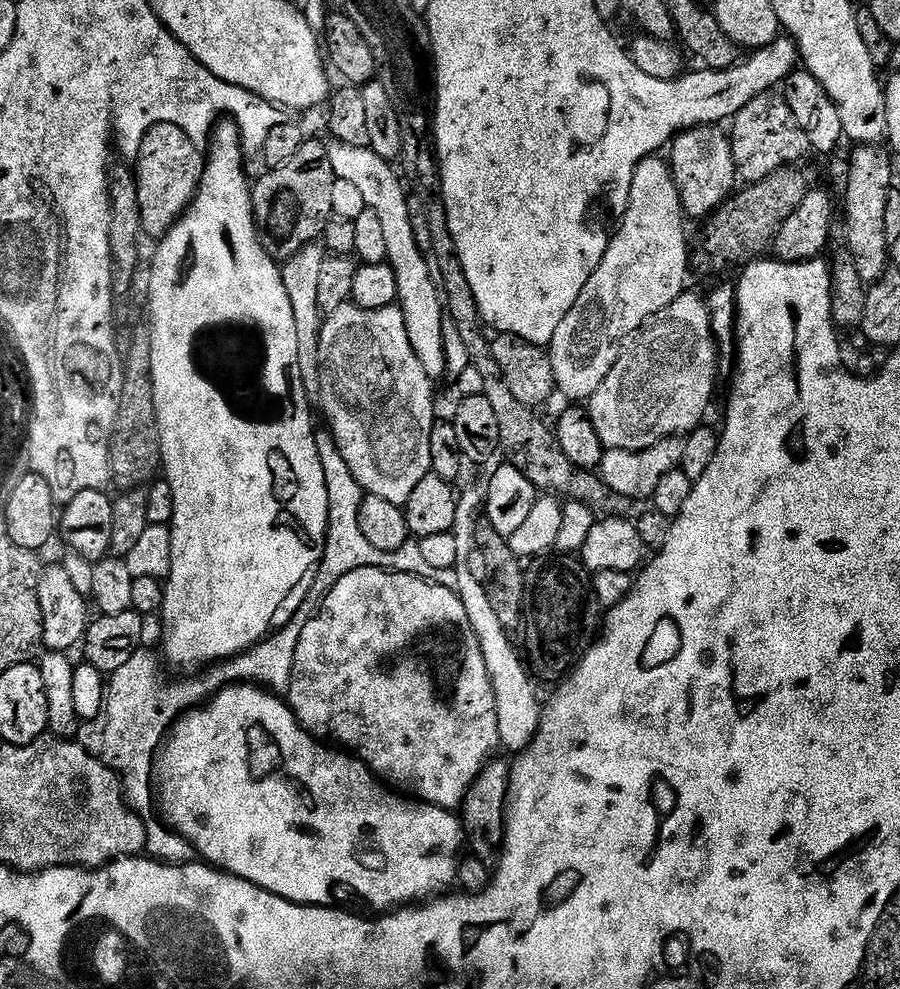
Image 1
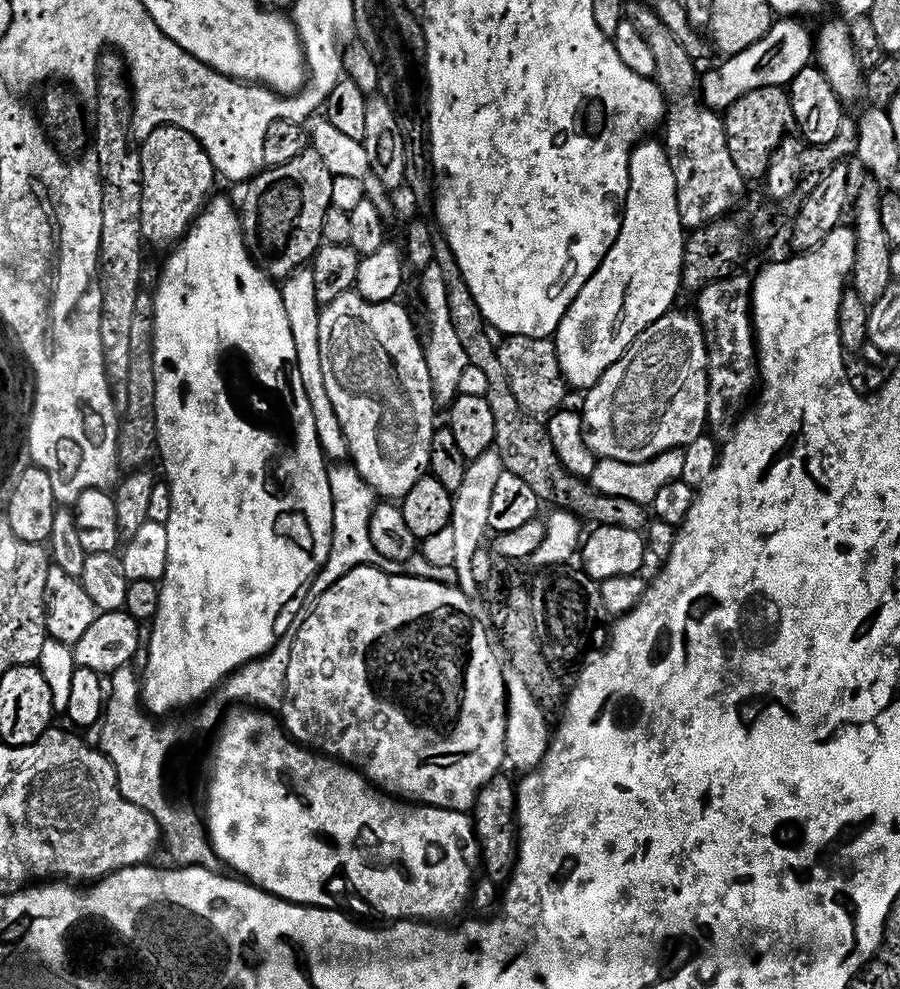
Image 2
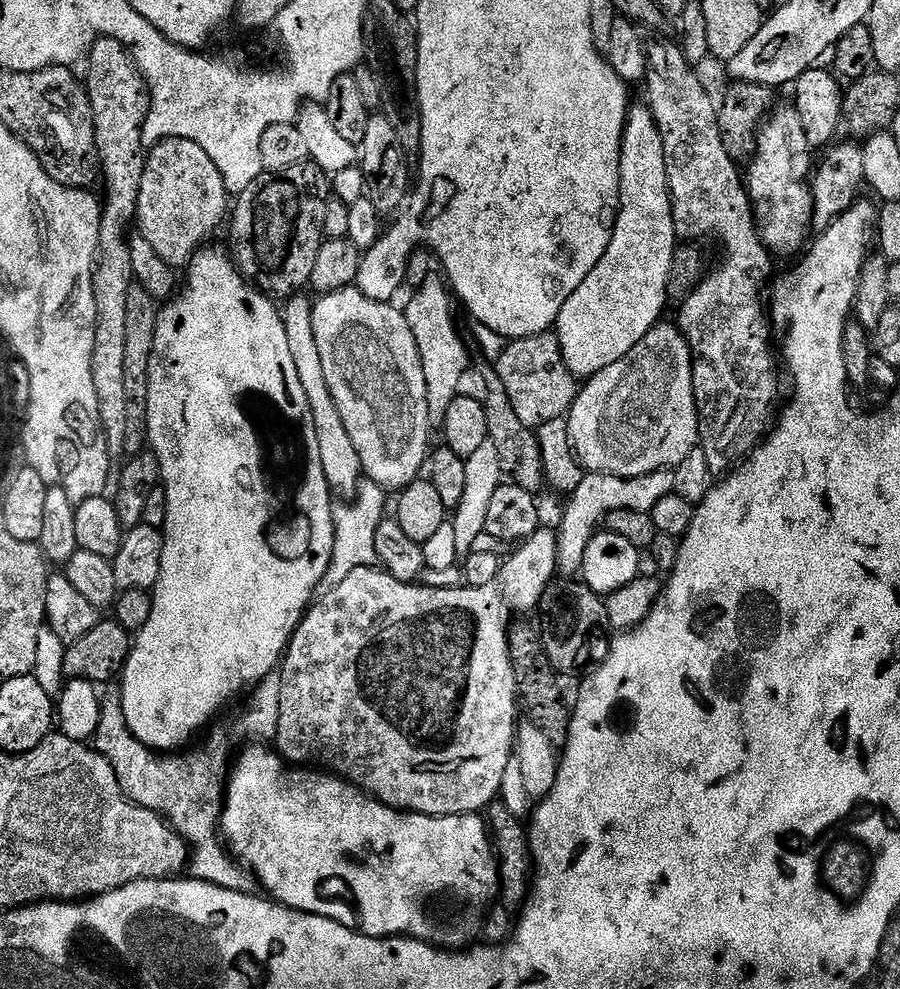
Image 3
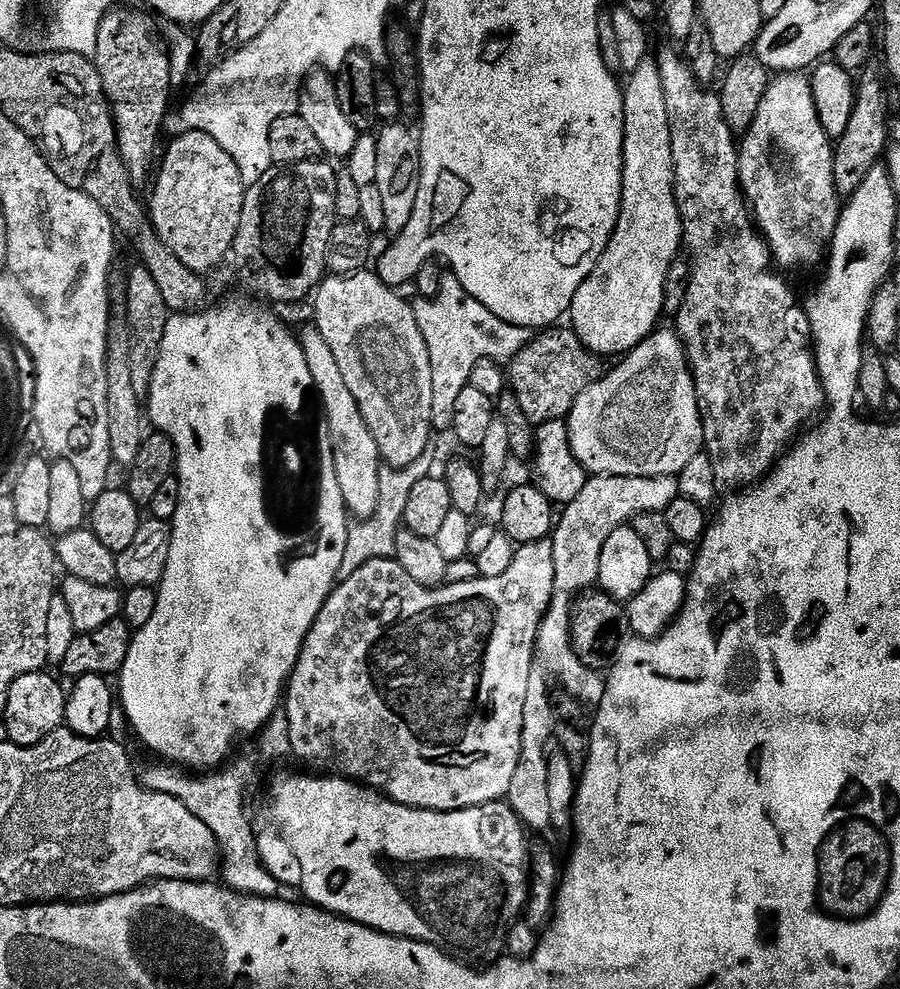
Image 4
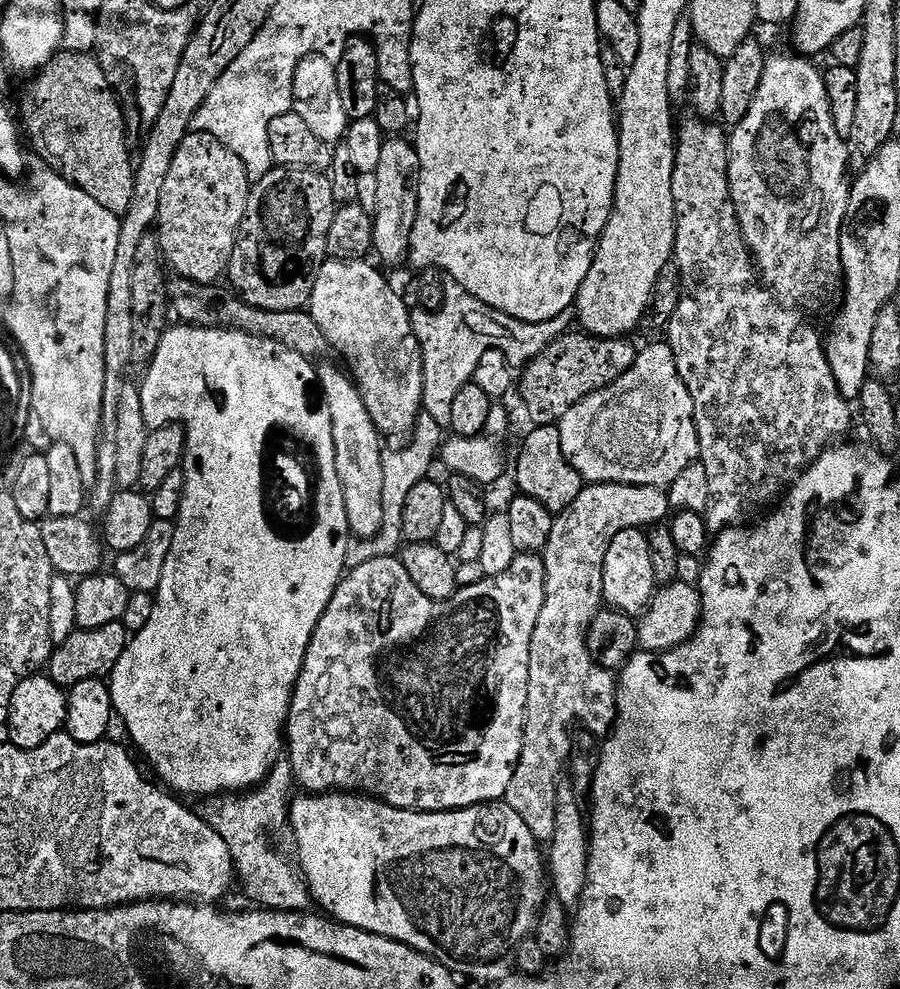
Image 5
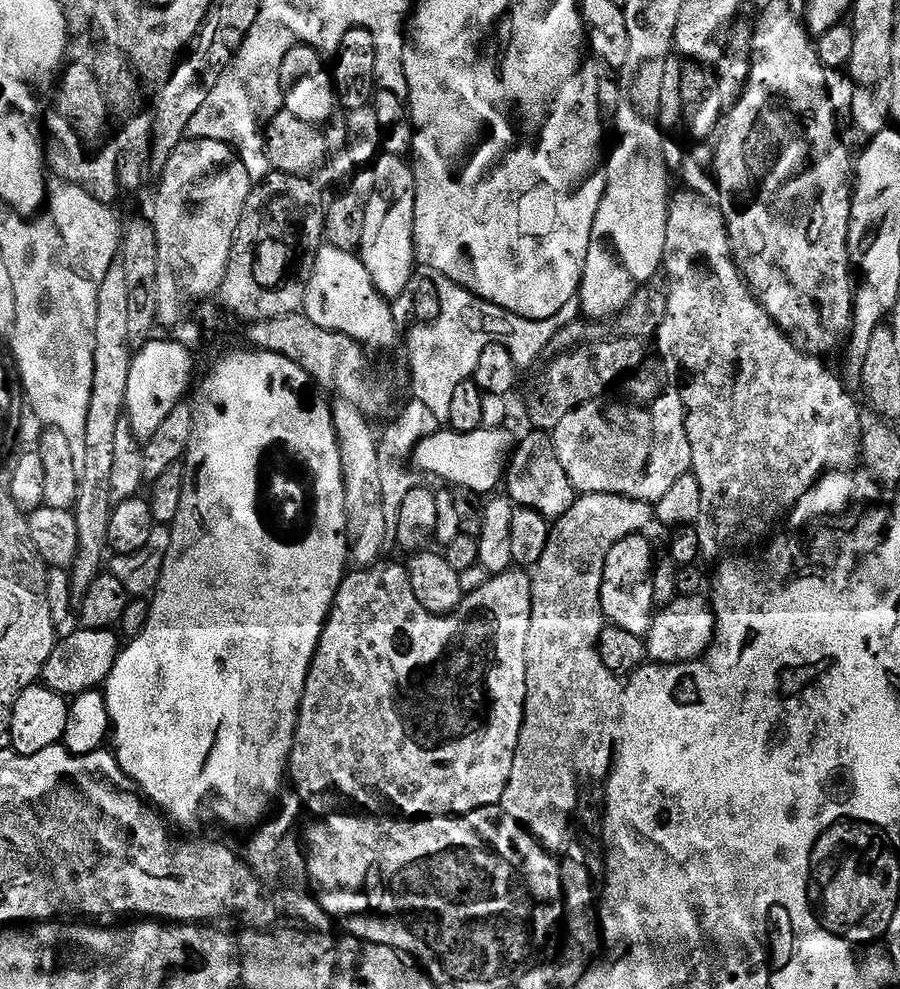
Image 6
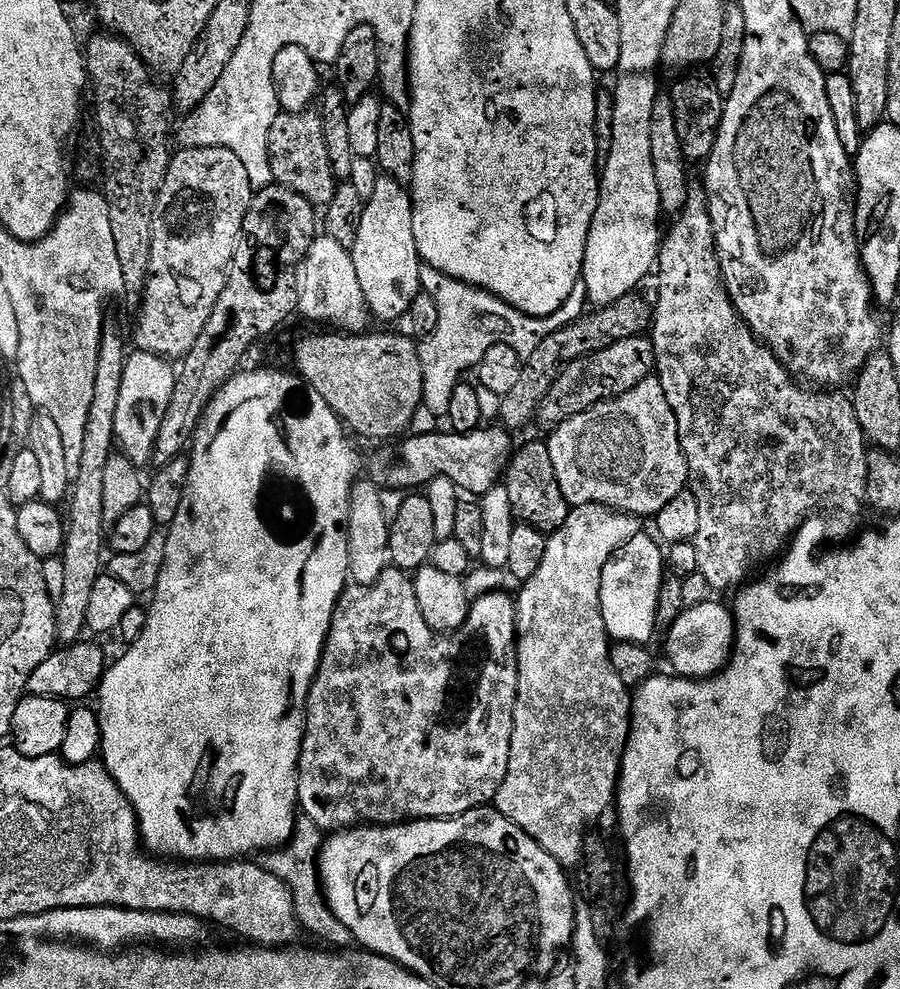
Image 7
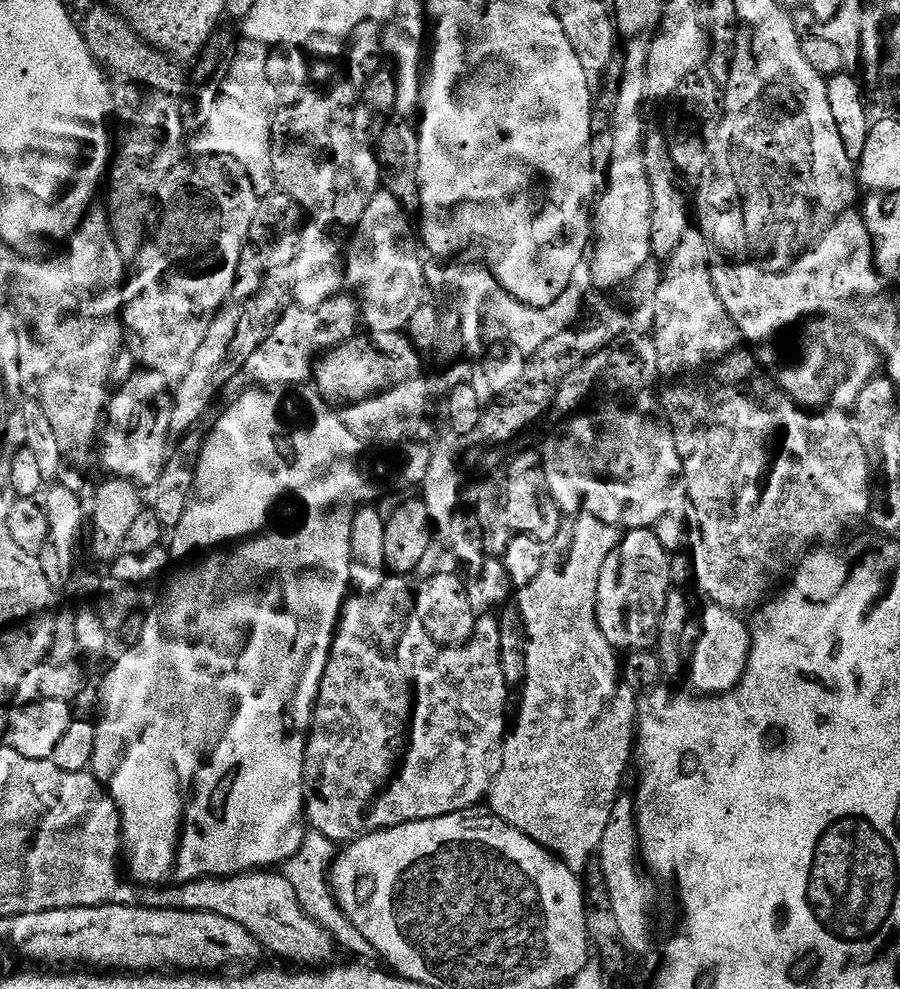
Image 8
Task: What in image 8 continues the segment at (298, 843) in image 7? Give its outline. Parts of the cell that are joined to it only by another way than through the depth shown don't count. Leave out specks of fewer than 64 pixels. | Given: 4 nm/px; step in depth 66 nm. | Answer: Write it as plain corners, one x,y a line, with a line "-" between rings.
311,830
305,831
304,841
298,854
294,858
284,861
282,875
294,886
294,894
298,894
298,902
302,906
302,910
310,919
318,922
318,926
322,926
322,930
326,930
330,934
337,949
344,951
345,948
352,955
349,957
360,962
375,961
377,954
374,946
370,946
370,942
366,942
366,938
362,938
358,926
354,926
354,922
350,922
350,918
346,918
342,906
336,903
336,893
332,891
330,873
337,855
337,844
330,838
326,838
326,834

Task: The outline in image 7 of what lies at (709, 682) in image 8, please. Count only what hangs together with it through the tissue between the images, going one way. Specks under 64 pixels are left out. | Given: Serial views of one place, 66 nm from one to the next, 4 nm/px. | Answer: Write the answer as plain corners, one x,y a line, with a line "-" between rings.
704,600
701,604
685,607
684,612
666,629
664,652
672,663
671,671
678,676
686,676
691,680
699,680
705,676
714,676
721,672
732,659
732,649
736,647
736,618
727,607
715,604
712,600

